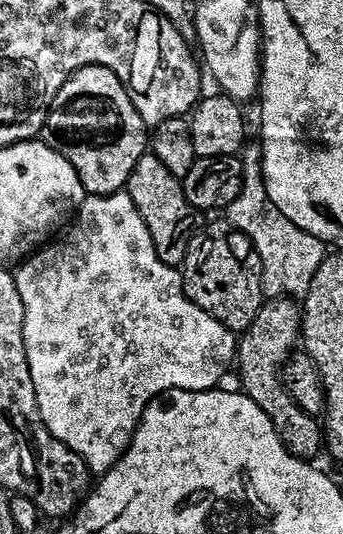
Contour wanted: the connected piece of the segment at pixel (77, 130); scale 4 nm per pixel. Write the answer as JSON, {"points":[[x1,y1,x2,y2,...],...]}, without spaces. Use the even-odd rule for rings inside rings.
{"points":[[88,64,75,70,49,103,45,128,48,139,59,140,59,150,73,162,86,193,106,196,122,191,128,185,135,162,147,152,147,126,135,110,123,82,107,66]]}

